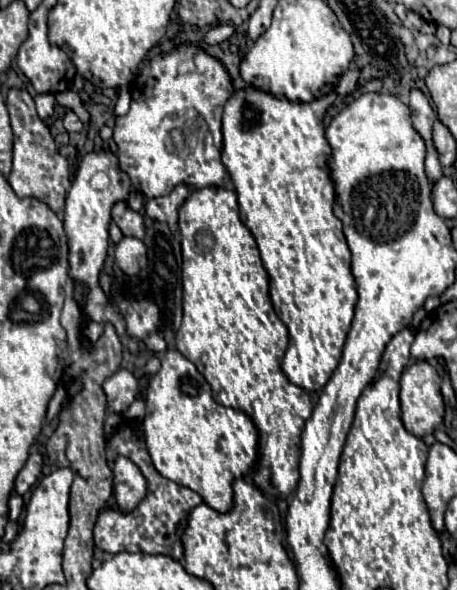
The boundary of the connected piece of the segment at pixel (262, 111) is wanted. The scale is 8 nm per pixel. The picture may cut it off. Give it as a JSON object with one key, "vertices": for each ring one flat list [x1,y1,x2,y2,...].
{"vertices":[[245,86,235,90,223,112,221,162,235,184,241,220,257,240,269,276,273,308,289,330,289,348,281,360,281,370,293,384,311,392,323,390,337,368,357,302,357,288,351,274,351,252,343,236,341,220,333,214,335,186,327,168,331,148,325,140,323,116,336,98,337,93,333,91,309,104,293,104]]}

